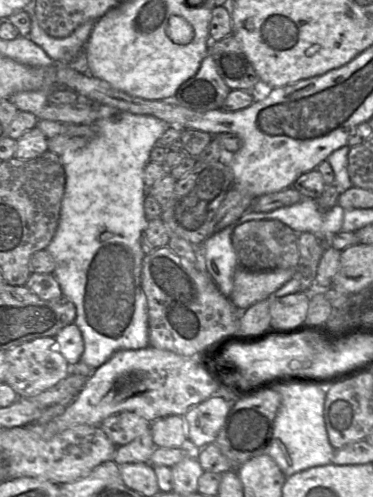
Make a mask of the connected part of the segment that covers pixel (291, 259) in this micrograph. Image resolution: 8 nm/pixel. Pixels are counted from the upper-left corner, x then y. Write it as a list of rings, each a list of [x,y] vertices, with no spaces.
[[[254,220],[237,226],[232,234],[232,246],[238,267],[262,272],[276,269],[296,269],[299,264],[298,233],[279,220]]]

